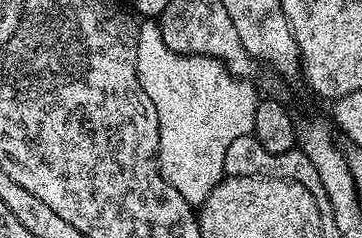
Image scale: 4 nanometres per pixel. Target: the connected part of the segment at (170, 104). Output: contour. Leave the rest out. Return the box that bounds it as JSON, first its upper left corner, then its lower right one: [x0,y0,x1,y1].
[136,21,258,209]

